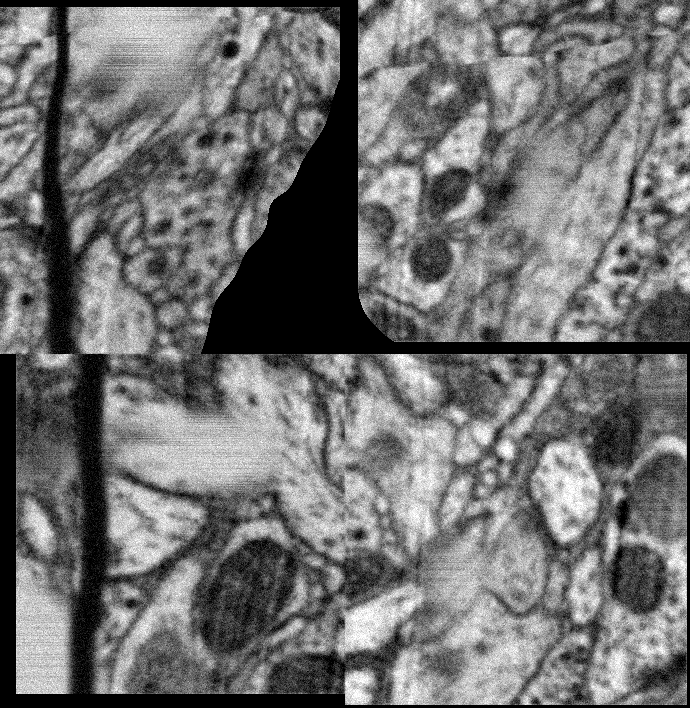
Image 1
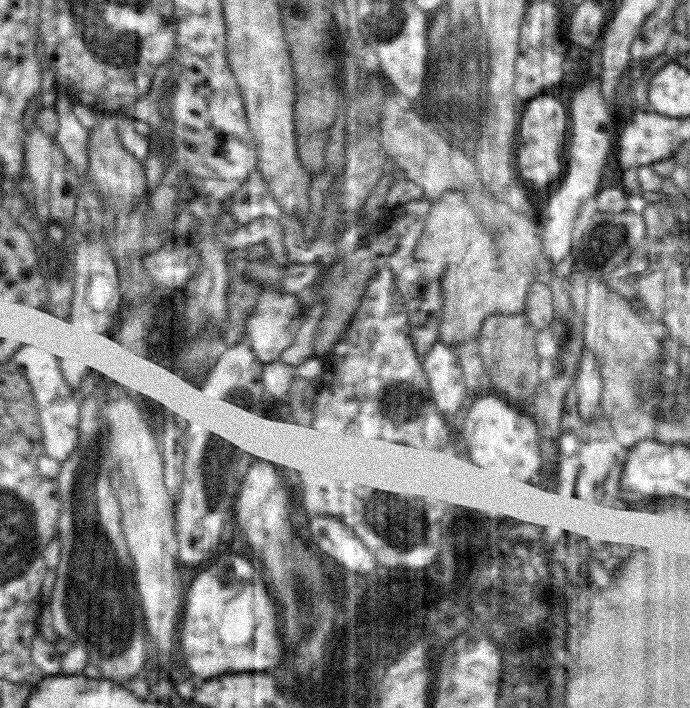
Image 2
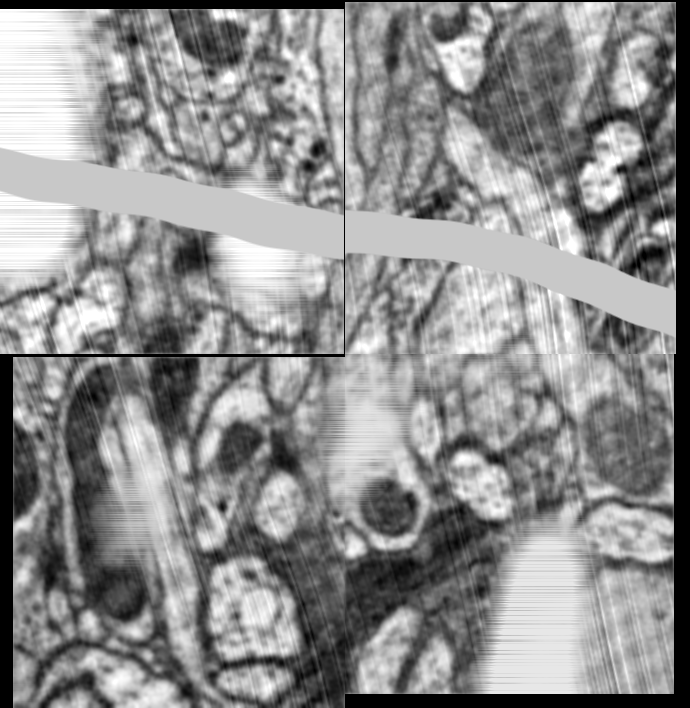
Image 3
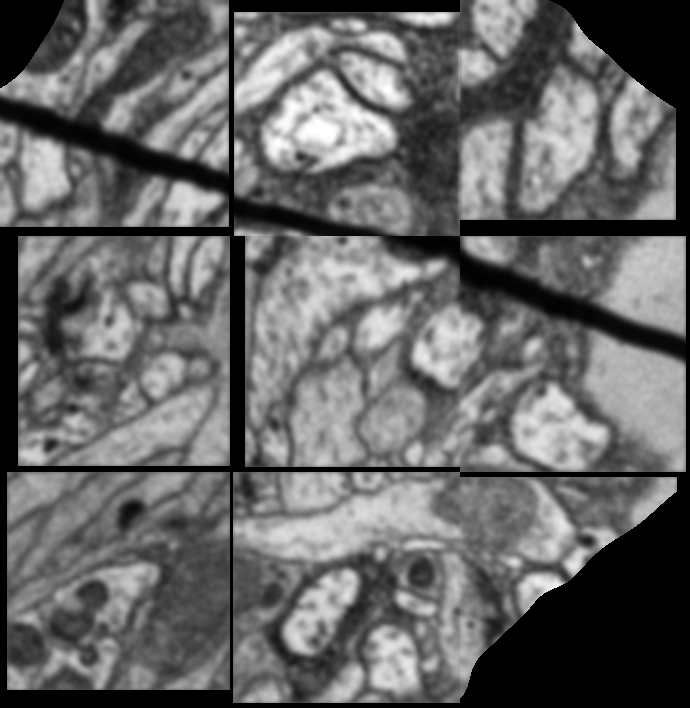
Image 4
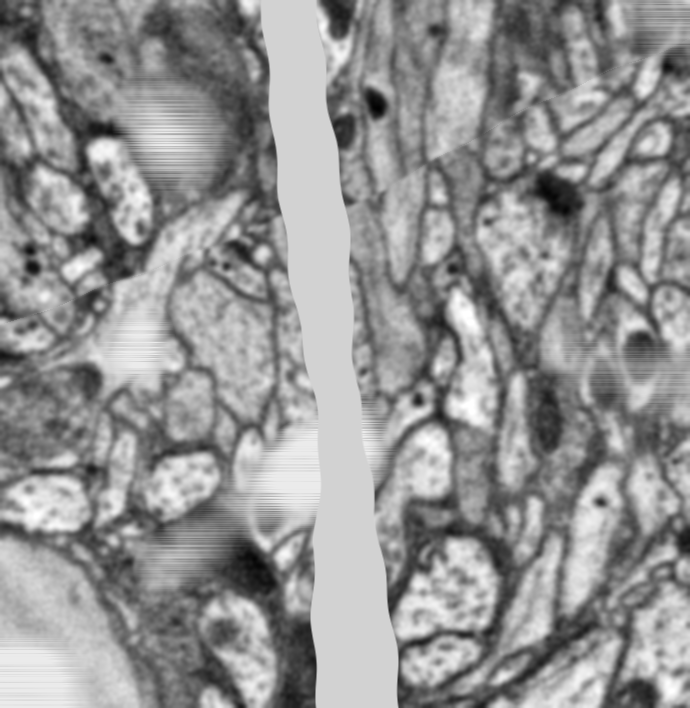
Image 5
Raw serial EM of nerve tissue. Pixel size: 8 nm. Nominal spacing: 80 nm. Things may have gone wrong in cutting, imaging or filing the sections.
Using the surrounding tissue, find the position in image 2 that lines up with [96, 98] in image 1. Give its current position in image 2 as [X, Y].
[165, 296]

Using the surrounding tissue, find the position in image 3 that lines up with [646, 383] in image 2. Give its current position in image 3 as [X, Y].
[623, 452]

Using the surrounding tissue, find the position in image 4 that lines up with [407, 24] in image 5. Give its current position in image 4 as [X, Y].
[45, 537]

